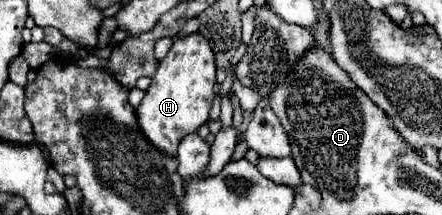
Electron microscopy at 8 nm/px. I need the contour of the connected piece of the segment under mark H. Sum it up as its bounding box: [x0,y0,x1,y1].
[137,32,215,156]

